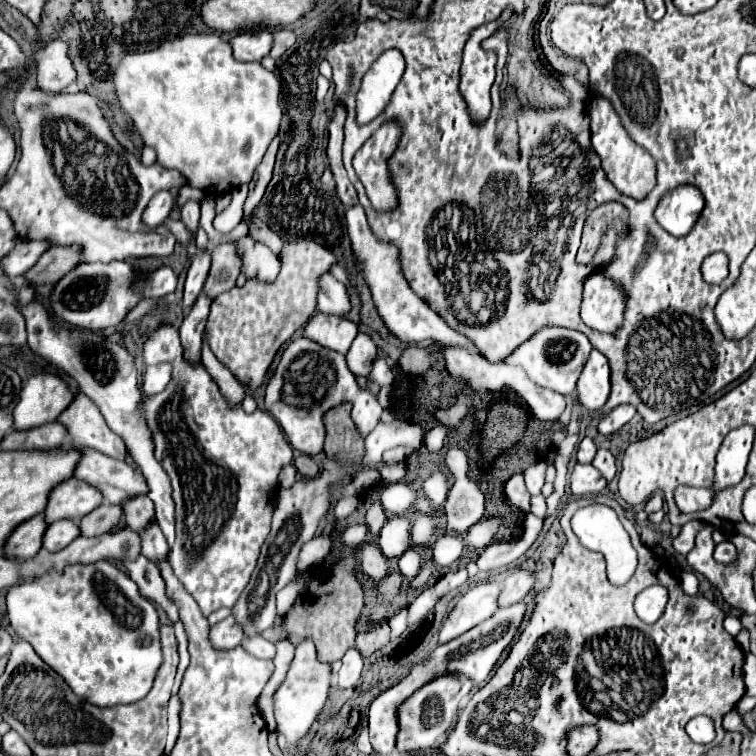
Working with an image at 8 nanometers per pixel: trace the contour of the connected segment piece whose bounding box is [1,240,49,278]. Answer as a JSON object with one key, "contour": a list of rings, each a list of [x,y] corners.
{"contour":[[[21,240],[19,246],[15,246],[9,252],[9,258],[5,258],[5,262],[1,262],[1,268],[5,270],[5,274],[9,274],[9,278],[21,276],[25,274],[25,270],[29,270],[33,266],[33,262],[39,260],[39,256],[49,248],[47,242],[33,242],[33,240]]]}

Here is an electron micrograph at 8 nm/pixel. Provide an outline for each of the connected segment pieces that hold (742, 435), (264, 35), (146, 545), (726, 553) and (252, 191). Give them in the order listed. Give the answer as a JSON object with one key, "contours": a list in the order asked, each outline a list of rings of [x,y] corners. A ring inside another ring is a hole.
{"contours":[[[[741,426],[737,430],[731,430],[731,434],[723,440],[717,452],[713,486],[711,488],[679,486],[679,490],[673,492],[673,496],[697,496],[697,502],[711,504],[711,498],[715,498],[719,490],[741,482],[741,478],[745,476],[747,456],[753,446],[753,436],[755,436],[753,426]]],[[[241,32],[231,40],[233,56],[241,62],[261,62],[271,50],[271,32]]],[[[151,522],[145,530],[139,530],[139,534],[141,534],[141,554],[143,556],[147,556],[153,562],[159,562],[161,558],[167,556],[169,546],[157,522]]],[[[725,540],[725,542],[721,542],[721,544],[717,544],[715,546],[715,560],[717,562],[723,562],[723,564],[729,564],[729,562],[733,562],[735,560],[735,546],[733,546],[733,542],[729,542],[729,540]]],[[[277,136],[277,138],[269,144],[269,148],[267,148],[267,152],[265,152],[265,158],[261,160],[261,164],[257,166],[257,170],[255,170],[255,174],[253,174],[253,180],[251,180],[251,184],[249,184],[249,196],[247,196],[245,206],[243,206],[243,216],[251,216],[253,208],[259,204],[259,200],[261,200],[263,194],[265,194],[265,188],[267,188],[267,184],[269,184],[269,180],[271,180],[271,174],[273,174],[273,164],[275,164],[275,154],[277,154],[279,142],[281,142],[281,138]]]]}

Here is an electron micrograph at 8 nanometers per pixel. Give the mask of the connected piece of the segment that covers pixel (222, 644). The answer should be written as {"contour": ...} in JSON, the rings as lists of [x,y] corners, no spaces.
{"contour":[[[231,614],[213,626],[209,636],[211,636],[213,646],[219,650],[221,648],[235,648],[235,646],[239,646],[241,638],[243,638],[243,626]]]}

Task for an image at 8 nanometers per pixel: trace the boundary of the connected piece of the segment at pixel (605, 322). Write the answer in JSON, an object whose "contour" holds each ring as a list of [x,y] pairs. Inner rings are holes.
{"contour":[[[593,274],[585,282],[581,318],[587,326],[613,334],[621,328],[625,310],[625,294],[601,274]]]}

